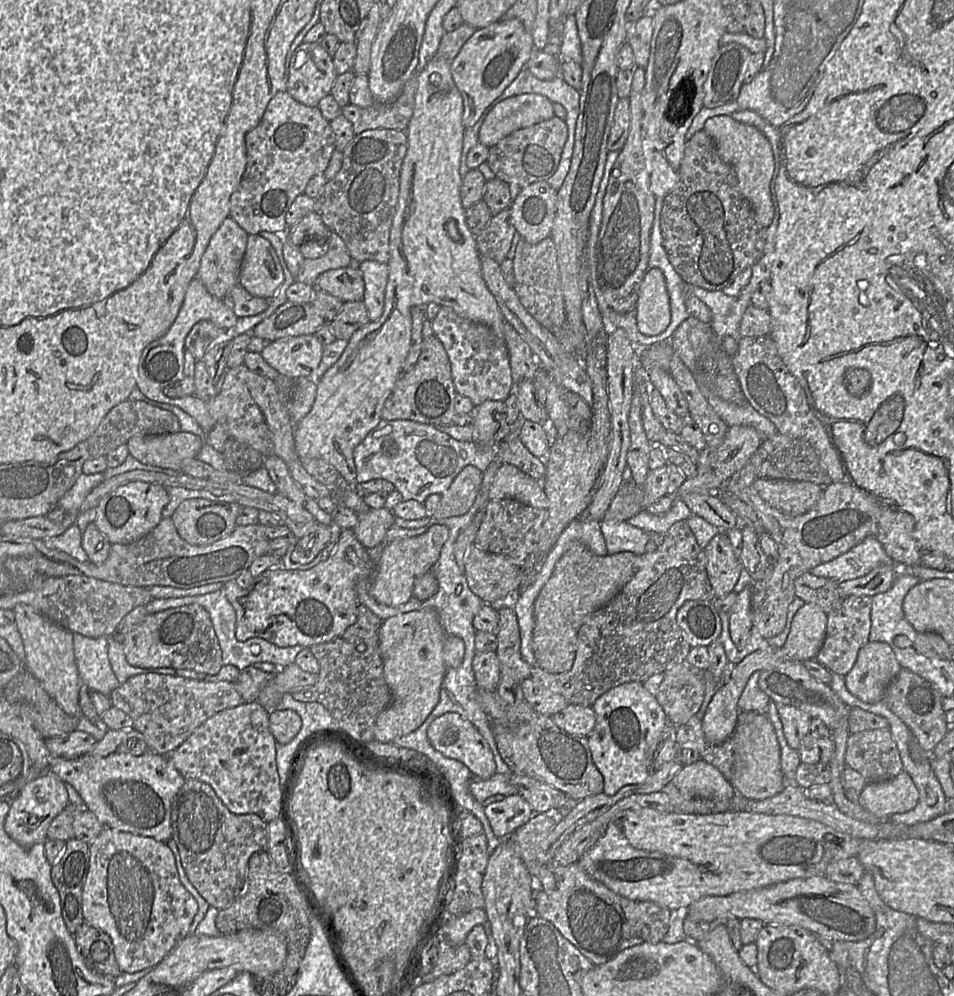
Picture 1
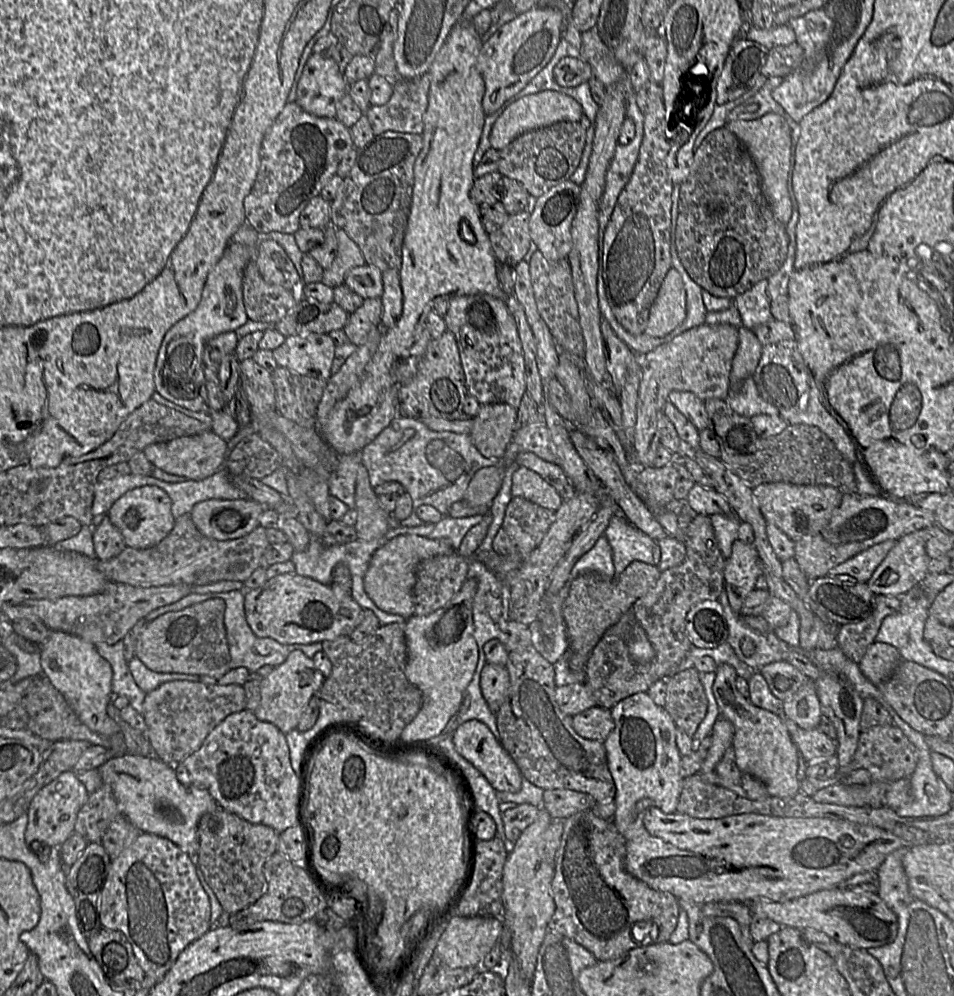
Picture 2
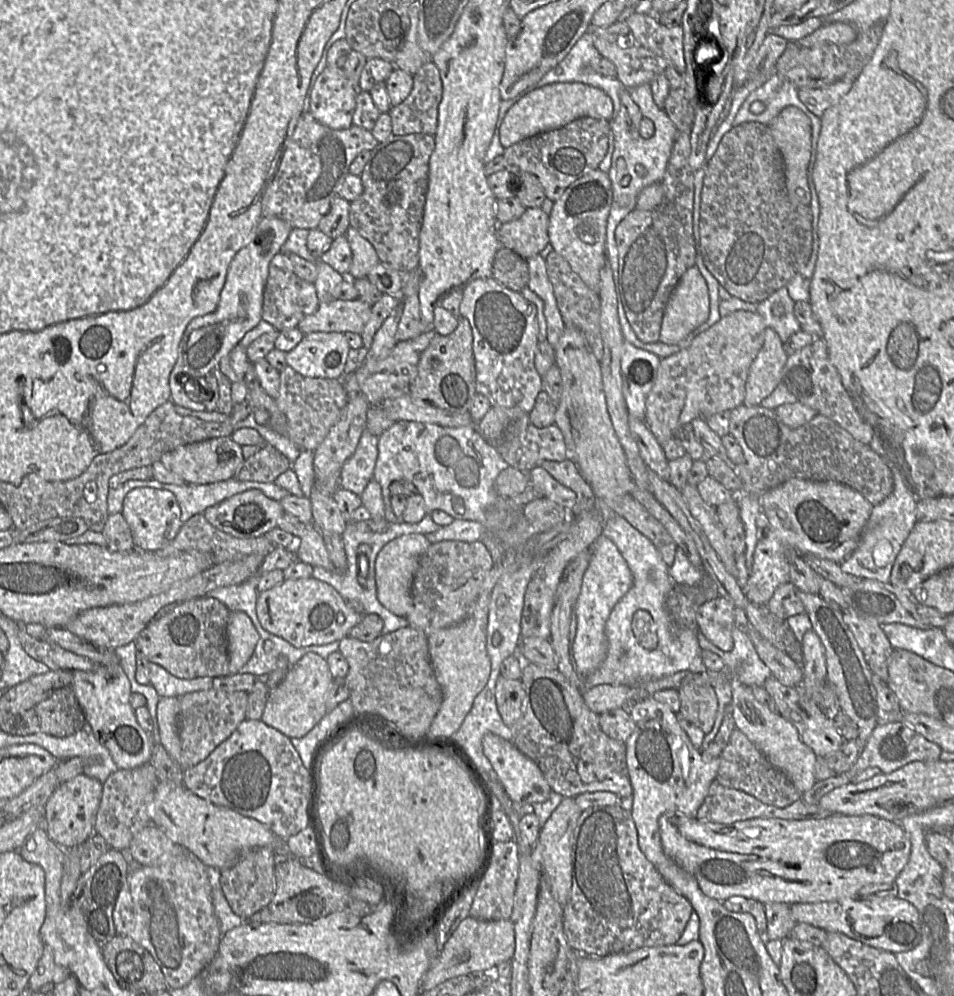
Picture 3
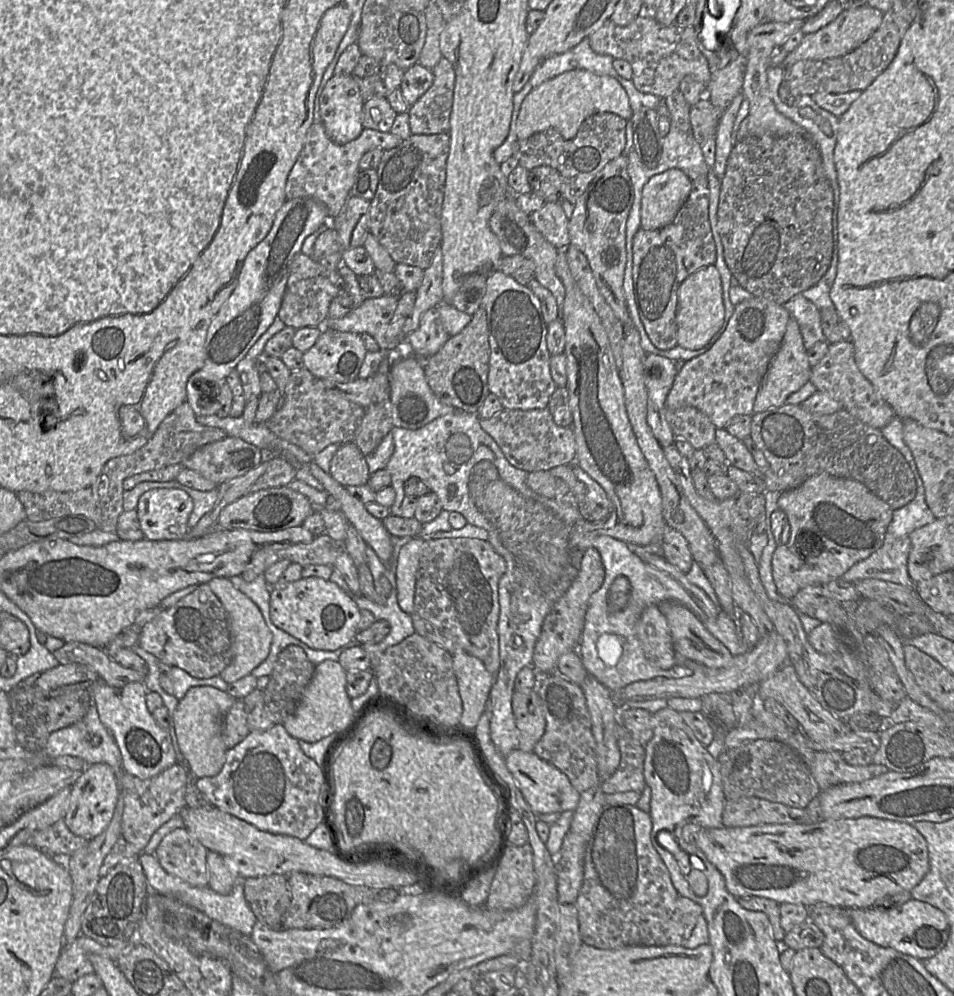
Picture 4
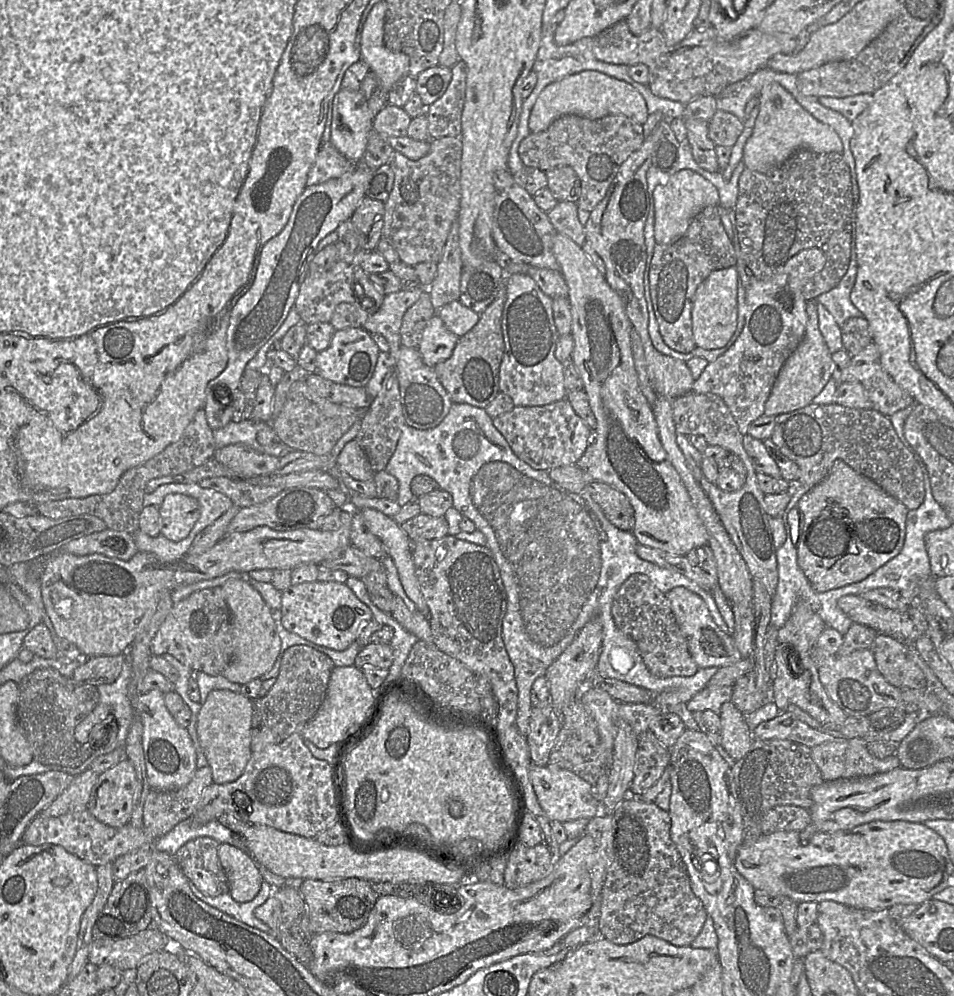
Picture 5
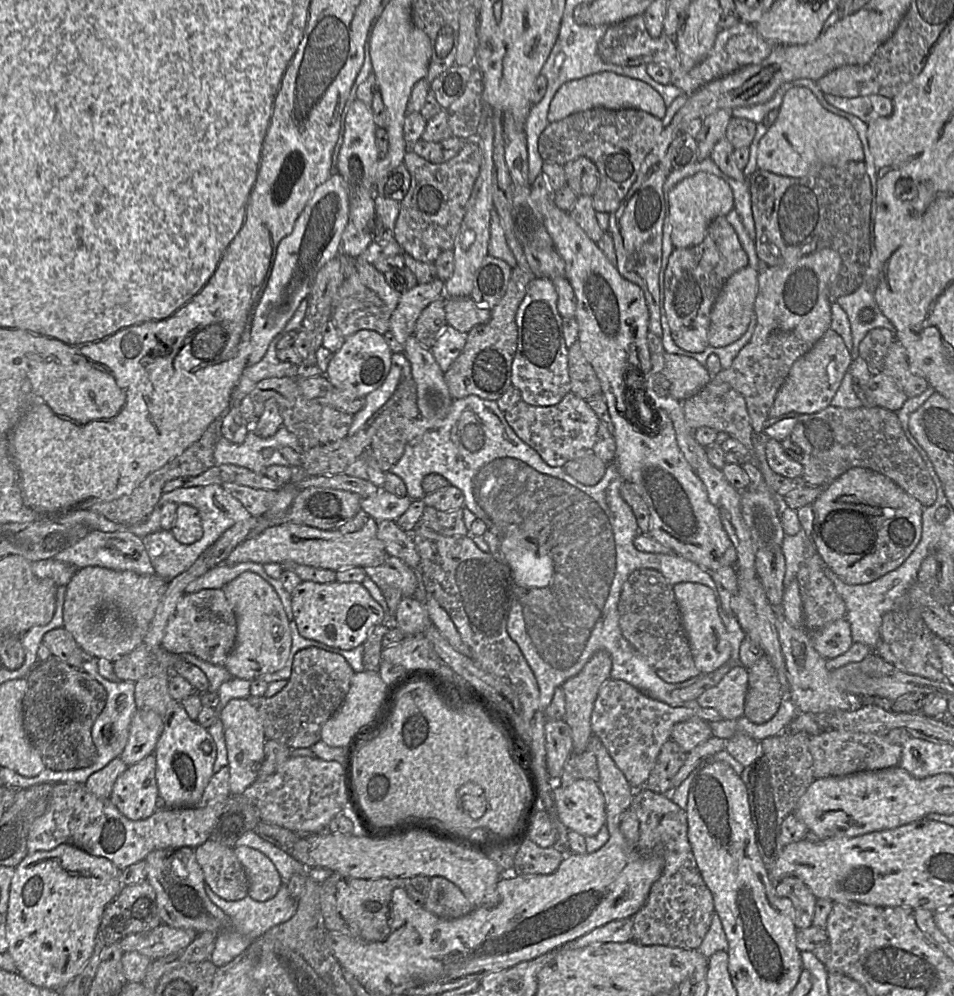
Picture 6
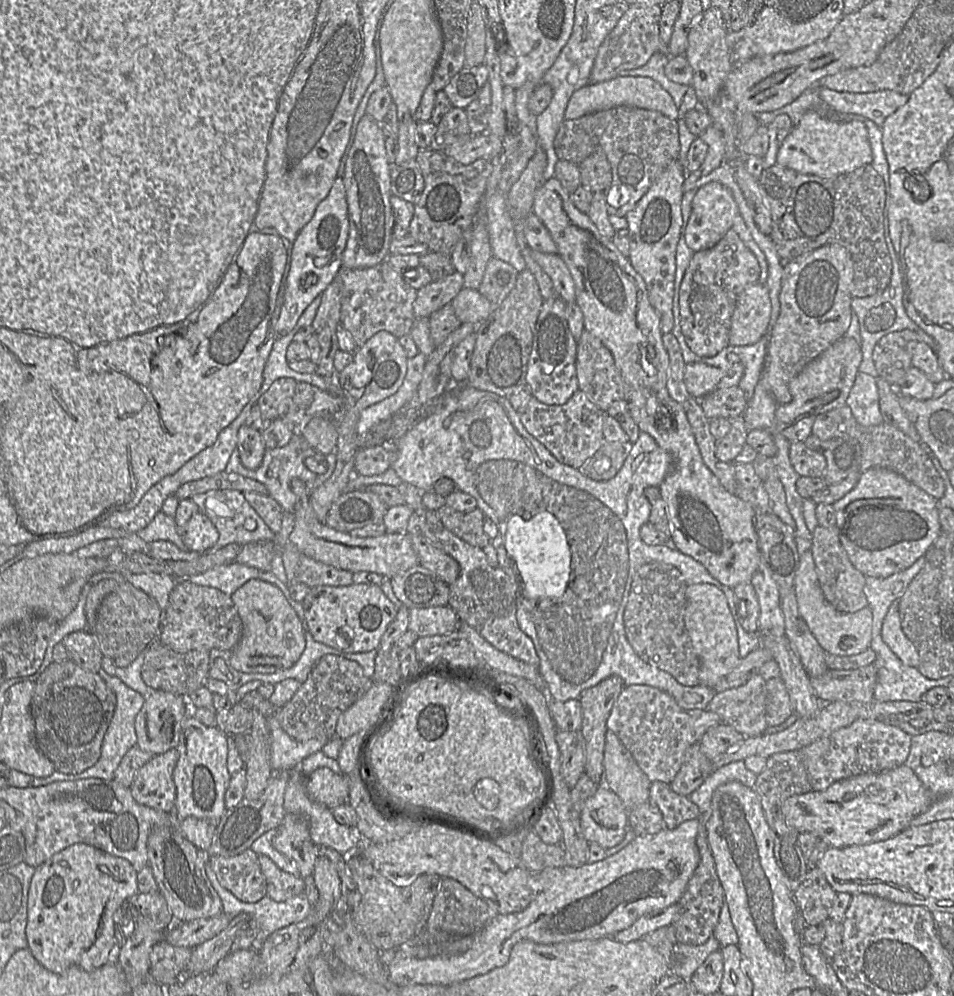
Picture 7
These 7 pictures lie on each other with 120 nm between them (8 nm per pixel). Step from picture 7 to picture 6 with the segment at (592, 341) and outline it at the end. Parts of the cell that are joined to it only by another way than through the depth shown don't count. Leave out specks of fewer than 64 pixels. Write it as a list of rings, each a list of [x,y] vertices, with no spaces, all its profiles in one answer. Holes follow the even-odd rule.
[[[578,341],[568,349],[568,371],[571,393],[584,400],[601,394],[600,381],[585,358]]]

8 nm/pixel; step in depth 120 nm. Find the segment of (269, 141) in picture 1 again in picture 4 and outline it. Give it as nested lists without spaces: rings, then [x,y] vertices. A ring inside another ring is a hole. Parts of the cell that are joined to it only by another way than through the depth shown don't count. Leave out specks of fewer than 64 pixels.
[[[319,121],[309,128],[303,148],[290,170],[285,195],[287,200],[309,197],[323,203],[330,214],[335,217],[343,208],[359,172],[359,161],[362,155],[371,149],[380,147],[384,150],[398,146],[403,138],[389,132],[381,132],[364,128],[361,134],[349,143],[340,145],[335,143],[326,133],[323,124]]]

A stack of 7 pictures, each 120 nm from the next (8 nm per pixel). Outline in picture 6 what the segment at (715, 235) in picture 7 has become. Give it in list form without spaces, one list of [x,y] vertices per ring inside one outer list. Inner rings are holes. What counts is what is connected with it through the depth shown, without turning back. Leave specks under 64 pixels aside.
[[[697,172],[682,179],[667,192],[667,206],[674,247],[689,248],[704,240],[713,219],[718,216],[725,217],[734,209],[734,196],[729,185],[721,178],[706,172]]]

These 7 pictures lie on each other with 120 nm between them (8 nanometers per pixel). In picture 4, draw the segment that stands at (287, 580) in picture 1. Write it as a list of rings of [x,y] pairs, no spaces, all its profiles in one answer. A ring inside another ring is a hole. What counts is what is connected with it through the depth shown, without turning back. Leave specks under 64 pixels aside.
[[[301,578],[281,589],[271,589],[270,619],[279,629],[309,648],[334,651],[355,640],[360,608],[337,584],[320,578]]]

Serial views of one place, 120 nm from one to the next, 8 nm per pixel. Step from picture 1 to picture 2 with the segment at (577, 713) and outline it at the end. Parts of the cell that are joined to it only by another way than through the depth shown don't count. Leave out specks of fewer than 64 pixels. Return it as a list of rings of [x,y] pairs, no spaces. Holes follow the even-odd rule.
[[[598,706],[572,716],[572,726],[582,737],[604,741],[614,728],[610,709]]]

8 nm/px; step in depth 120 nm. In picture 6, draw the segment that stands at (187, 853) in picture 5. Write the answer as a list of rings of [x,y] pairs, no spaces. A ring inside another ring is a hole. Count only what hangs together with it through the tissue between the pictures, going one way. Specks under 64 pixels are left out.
[[[209,839],[194,851],[205,884],[215,894],[228,901],[238,901],[248,896],[248,877],[234,848]]]

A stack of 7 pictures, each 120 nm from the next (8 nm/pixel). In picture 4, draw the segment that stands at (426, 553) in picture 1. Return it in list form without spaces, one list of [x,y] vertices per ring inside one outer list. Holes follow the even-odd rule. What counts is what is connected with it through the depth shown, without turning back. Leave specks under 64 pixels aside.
[[[414,537],[398,553],[394,568],[397,602],[402,611],[411,614],[414,607],[418,563],[426,538]]]

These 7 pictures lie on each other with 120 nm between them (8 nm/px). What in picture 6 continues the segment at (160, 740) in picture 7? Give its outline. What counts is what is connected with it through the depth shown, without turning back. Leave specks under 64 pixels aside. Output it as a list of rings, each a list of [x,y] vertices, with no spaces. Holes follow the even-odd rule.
[[[137,709],[120,759],[130,766],[153,754],[163,729],[164,720],[161,715],[153,710]]]

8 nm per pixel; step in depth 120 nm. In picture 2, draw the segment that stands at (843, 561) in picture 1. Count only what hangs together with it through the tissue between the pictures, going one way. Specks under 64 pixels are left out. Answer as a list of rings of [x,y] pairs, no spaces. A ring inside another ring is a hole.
[[[897,540],[875,544],[830,570],[830,576],[850,575],[859,582],[867,582]]]

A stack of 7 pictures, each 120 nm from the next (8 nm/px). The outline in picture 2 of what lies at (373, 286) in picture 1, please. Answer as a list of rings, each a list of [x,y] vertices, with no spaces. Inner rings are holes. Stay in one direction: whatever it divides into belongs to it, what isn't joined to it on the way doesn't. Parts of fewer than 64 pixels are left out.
[[[397,270],[382,272],[383,293],[380,297],[383,307],[382,327],[392,328],[400,318],[403,310],[403,293]]]

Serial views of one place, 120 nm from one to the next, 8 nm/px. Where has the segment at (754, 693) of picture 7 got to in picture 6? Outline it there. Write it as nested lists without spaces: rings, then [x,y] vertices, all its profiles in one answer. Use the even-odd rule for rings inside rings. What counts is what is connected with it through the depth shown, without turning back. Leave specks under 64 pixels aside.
[[[733,666],[721,681],[703,692],[697,703],[702,708],[716,710],[724,720],[735,721],[744,716],[748,690],[748,668]]]

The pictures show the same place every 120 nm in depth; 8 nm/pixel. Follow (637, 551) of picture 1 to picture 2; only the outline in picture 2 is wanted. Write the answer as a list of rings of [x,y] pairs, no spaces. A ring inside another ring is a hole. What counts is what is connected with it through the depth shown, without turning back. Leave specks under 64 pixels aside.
[[[613,515],[604,535],[612,549],[616,575],[621,574],[633,561],[658,567],[659,562],[656,562],[653,556],[656,541],[625,517]]]

